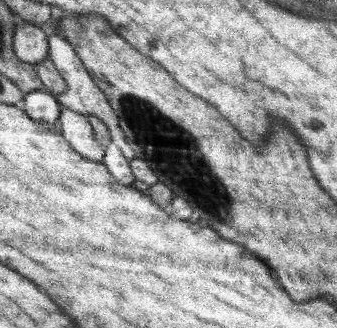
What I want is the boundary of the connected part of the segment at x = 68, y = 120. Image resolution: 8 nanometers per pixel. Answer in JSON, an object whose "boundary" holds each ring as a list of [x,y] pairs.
{"boundary":[[[60,105],[60,115],[56,127],[75,152],[89,160],[102,162],[105,147],[95,138],[86,115],[81,115]]]}

